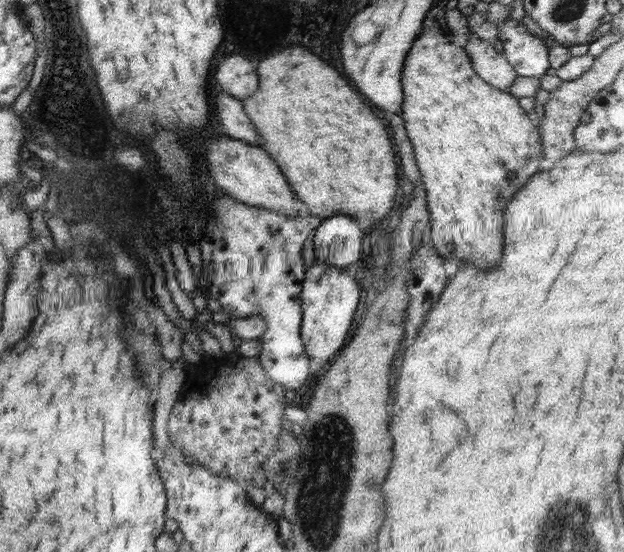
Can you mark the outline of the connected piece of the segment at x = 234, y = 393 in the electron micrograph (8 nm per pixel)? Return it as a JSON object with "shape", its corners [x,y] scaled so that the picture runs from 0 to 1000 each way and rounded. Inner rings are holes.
{"shape":[[[413,645],[404,647],[389,661],[361,661],[361,672],[351,668],[311,668],[301,659],[301,683],[293,696],[288,717],[271,755],[268,770],[271,795],[280,810],[293,815],[300,830],[309,832],[311,842],[330,846],[345,861],[369,864],[389,877],[393,868],[404,868],[405,857],[434,826],[442,799],[455,781],[450,757],[458,734],[454,730],[458,705],[429,683]]]}

